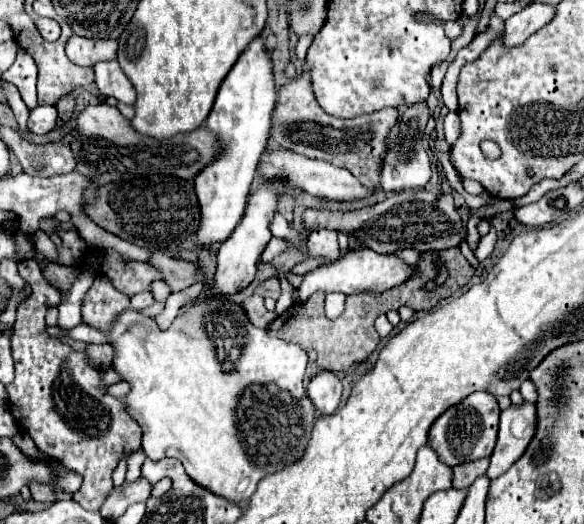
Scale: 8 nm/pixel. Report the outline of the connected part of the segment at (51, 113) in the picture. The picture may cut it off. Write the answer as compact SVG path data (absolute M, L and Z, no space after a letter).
M37 105L31 109L27 127L31 133L49 133L57 123L57 109L53 105Z

